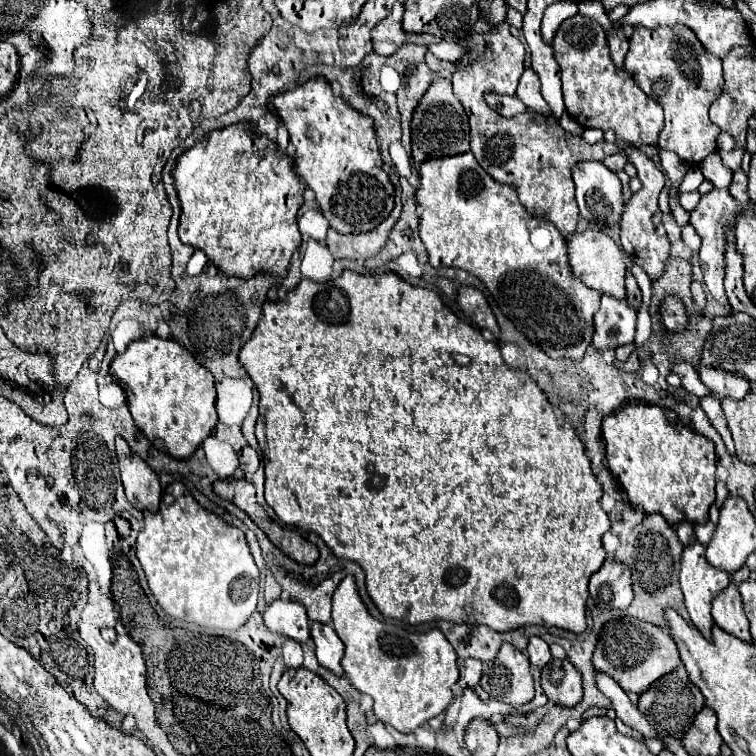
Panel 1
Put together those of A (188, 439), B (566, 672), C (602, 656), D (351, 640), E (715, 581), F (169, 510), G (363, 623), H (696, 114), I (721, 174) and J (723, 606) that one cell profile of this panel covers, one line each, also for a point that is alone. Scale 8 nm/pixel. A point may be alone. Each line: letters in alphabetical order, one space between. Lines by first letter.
A
B
C
D G
E
F
H
I
J

